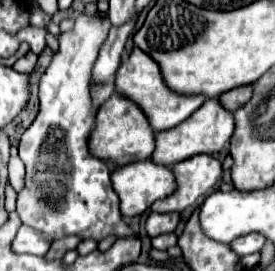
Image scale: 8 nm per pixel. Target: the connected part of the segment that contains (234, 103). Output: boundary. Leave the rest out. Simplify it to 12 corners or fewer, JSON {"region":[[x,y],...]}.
{"region":[[254,86],[234,88],[220,96],[230,110],[242,108],[252,98]]}

